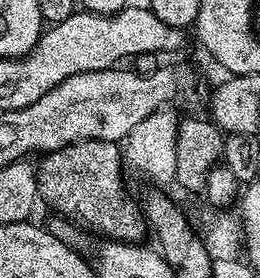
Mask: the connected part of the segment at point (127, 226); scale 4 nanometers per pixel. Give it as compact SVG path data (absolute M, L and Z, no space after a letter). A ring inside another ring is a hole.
M82 140L81 142L73 142L69 146L65 146L61 150L56 152L46 153L42 157L43 161L38 161L37 164L37 186L39 187L39 200L42 203L47 203L53 211L59 212L60 217L66 218L68 221L74 222L76 225L82 226L84 229L92 228L95 232L100 232L101 235L107 236L103 238L110 238L115 242L122 242L125 244L134 244L136 242L142 241L143 235L148 235L149 225L147 223L147 218L142 207L134 208L133 205L127 201L127 192L123 189L123 172L125 173L125 161L123 158L123 153L121 151L120 145L113 140Z

